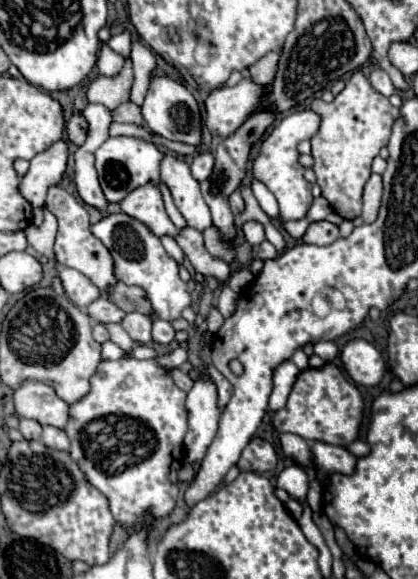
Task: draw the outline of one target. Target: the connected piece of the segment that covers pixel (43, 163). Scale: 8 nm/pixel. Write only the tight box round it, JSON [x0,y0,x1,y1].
[19,142,67,206]

